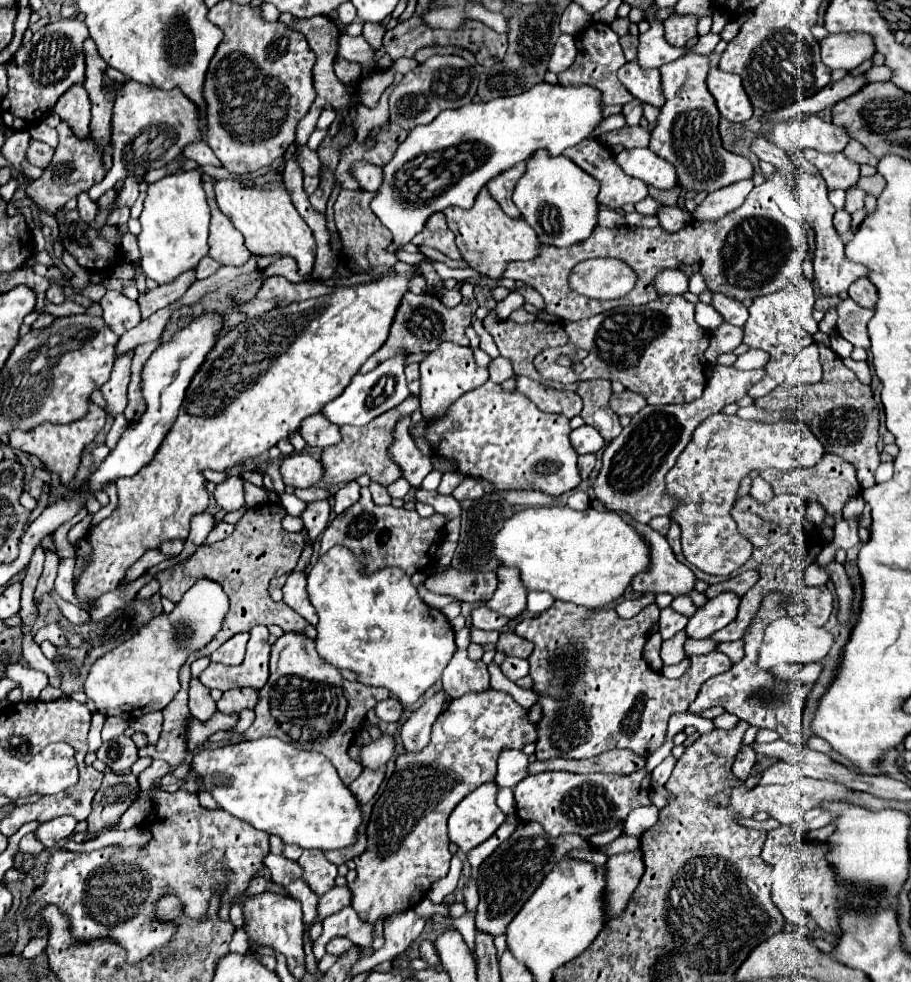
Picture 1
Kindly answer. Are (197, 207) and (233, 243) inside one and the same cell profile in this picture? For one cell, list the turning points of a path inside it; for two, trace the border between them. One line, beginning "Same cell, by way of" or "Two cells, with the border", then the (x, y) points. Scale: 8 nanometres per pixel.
Two cells, with the border (203, 176), (201, 184), (204, 188), (206, 199), (211, 211), (208, 241), (209, 256)

